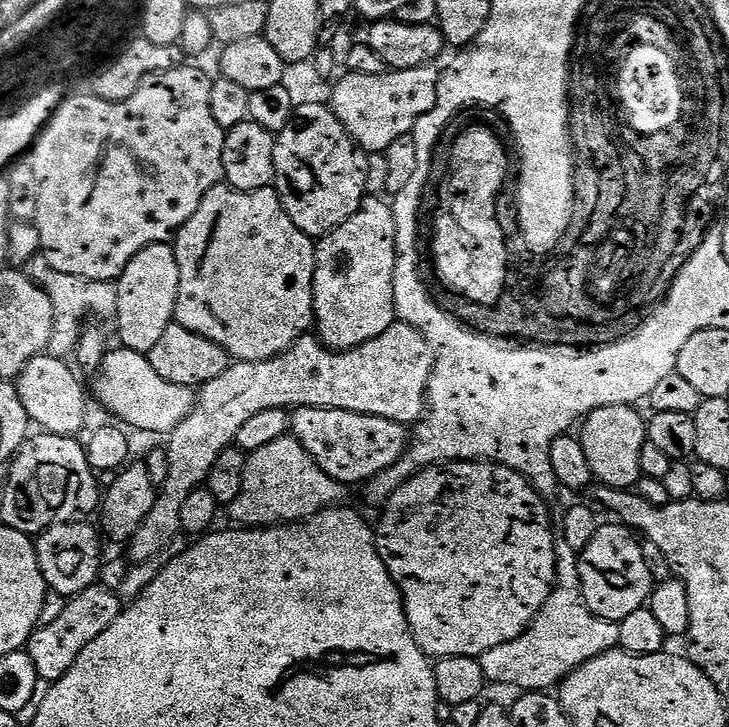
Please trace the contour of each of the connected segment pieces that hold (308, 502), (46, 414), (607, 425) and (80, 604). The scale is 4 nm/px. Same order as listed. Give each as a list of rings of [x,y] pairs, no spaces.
[[[291,435],[278,438],[278,442],[270,442],[270,446],[262,446],[262,450],[251,453],[246,466],[246,478],[242,486],[242,494],[230,505],[230,512],[237,525],[240,526],[275,526],[303,522],[310,516],[323,512],[341,503],[342,486],[334,478],[330,478],[314,462],[314,458]]]
[[[51,354],[36,356],[22,370],[22,374],[16,377],[14,383],[16,392],[20,395],[22,406],[28,412],[29,421],[35,427],[36,424],[40,427],[37,429],[43,430],[50,436],[71,436],[76,438],[81,435],[79,433],[80,431],[82,431],[81,433],[85,431],[84,423],[88,420],[88,396],[84,393],[83,382],[76,377],[77,369],[71,363],[68,365],[68,363],[69,361],[67,359]]]
[[[630,404],[602,406],[585,416],[579,425],[578,438],[582,442],[582,450],[586,450],[593,477],[603,487],[632,490],[639,485],[640,459],[642,446],[648,443],[648,425],[645,417],[640,417],[636,411]]]
[[[97,582],[67,601],[65,610],[49,625],[39,625],[28,640],[26,651],[34,662],[40,679],[55,682],[60,680],[78,662],[78,654],[110,627],[120,617],[122,605],[113,589]]]

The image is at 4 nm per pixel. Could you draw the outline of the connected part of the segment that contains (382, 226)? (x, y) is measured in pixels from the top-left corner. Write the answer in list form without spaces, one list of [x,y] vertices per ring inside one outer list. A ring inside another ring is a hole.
[[[368,198],[342,226],[316,244],[314,328],[318,338],[336,352],[362,346],[397,323],[394,306],[396,223],[392,205],[384,198]]]

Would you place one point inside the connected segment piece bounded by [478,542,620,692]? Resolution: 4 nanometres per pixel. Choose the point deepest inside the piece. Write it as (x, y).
(565, 634)

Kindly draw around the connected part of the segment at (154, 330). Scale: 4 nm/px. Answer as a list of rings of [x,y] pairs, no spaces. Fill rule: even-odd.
[[[171,243],[146,246],[134,254],[134,258],[130,258],[130,266],[126,266],[115,285],[118,306],[114,323],[120,331],[119,343],[135,352],[147,354],[161,340],[166,326],[173,324],[176,319],[180,275],[175,247]]]

